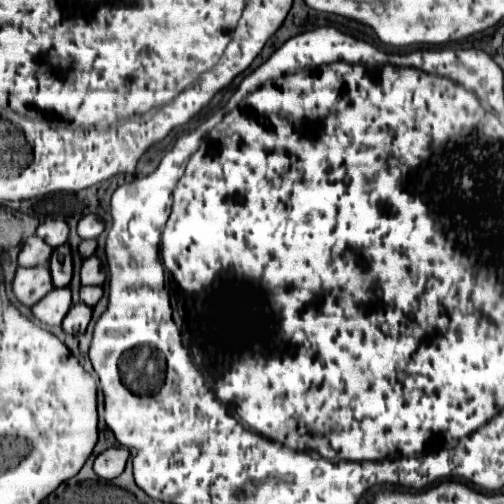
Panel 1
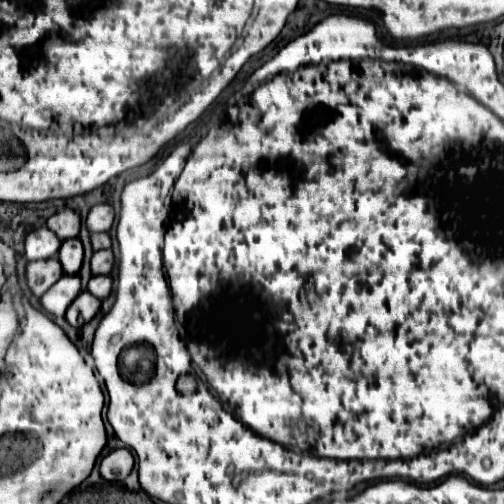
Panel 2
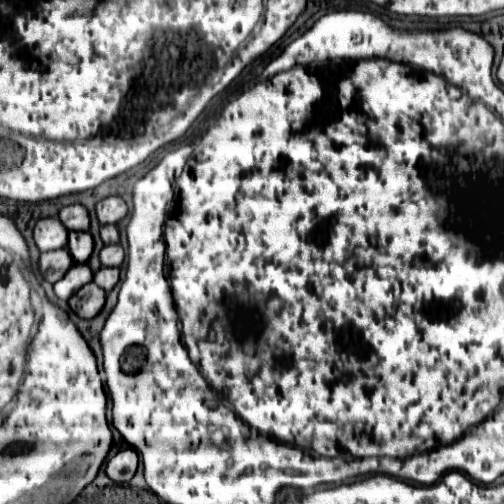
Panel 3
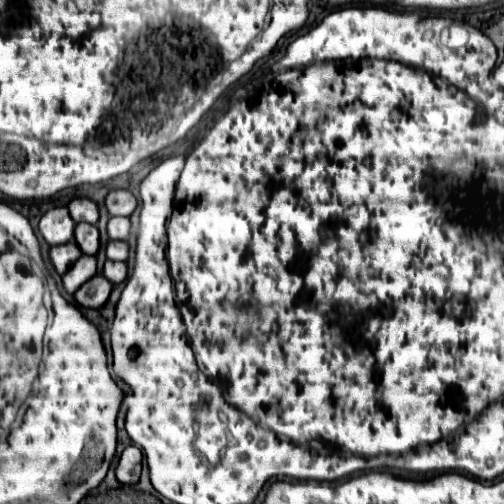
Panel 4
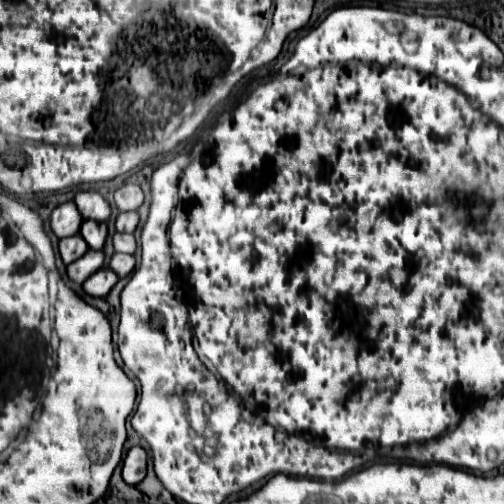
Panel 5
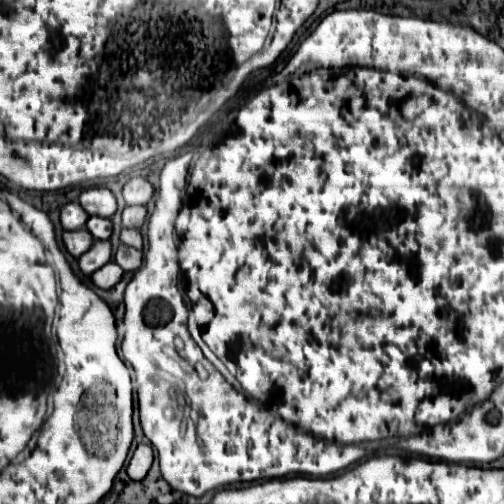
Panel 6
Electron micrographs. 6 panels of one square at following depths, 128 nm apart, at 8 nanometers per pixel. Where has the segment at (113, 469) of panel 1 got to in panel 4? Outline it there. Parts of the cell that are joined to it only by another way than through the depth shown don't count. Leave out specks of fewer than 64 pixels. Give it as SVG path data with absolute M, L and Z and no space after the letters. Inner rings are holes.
M128 446L118 460L116 466L116 478L122 484L136 484L140 480L140 472L142 472L142 458L140 458L140 448L136 446Z

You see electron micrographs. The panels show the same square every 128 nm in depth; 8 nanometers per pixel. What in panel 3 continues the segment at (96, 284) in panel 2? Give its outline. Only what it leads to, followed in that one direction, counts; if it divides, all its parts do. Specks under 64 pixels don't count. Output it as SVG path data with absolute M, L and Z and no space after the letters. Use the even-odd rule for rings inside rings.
M102 266L102 268L94 274L94 282L96 282L102 290L106 290L106 292L110 292L110 290L116 286L118 280L120 280L120 268Z

